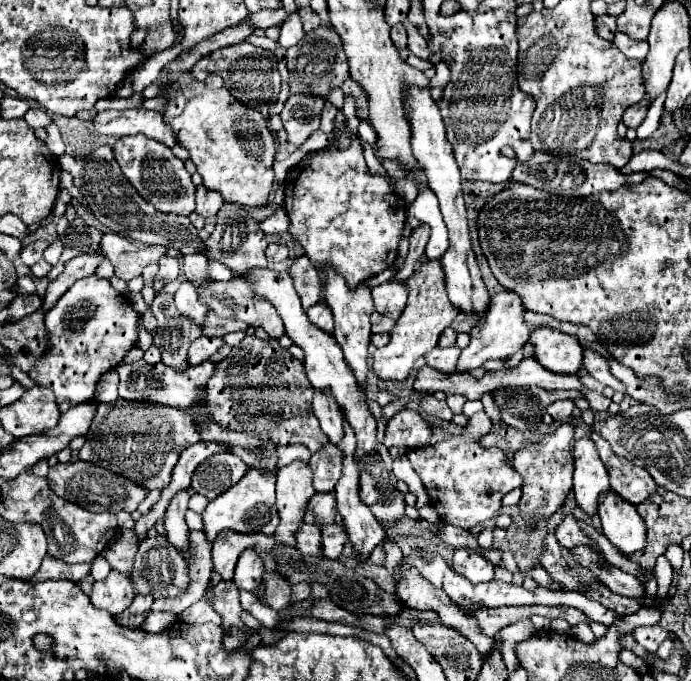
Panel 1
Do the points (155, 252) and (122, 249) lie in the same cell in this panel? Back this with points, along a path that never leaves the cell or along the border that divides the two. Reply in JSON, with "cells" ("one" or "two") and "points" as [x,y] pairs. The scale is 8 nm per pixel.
{"cells":"one","points":[[126,260],[115,253]]}

